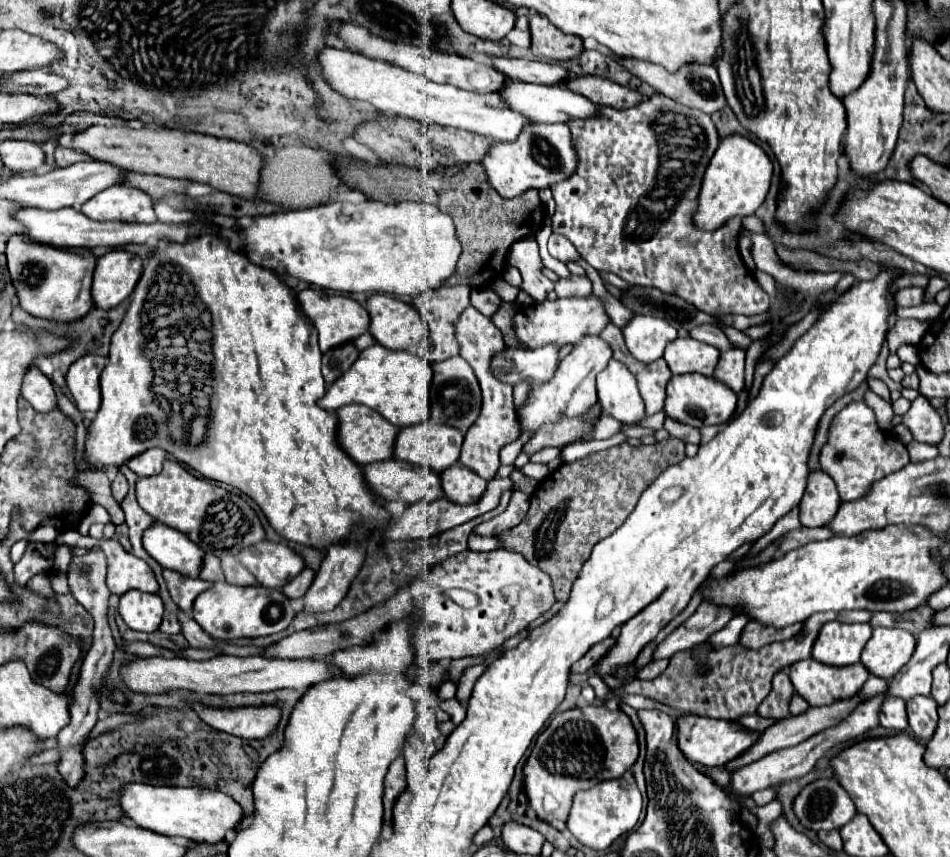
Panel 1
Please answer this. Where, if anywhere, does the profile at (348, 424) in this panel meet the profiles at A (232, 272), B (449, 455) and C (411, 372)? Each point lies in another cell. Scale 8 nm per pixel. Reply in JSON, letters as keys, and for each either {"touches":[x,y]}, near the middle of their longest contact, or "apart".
{"A":{"touches":[340,446]},"B":{"touches":[394,442]},"C":{"touches":[373,410]}}

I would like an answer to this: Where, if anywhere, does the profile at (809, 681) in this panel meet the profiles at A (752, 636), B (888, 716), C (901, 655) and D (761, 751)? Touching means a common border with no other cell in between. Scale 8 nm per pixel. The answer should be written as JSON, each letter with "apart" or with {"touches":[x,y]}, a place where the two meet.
{"A":"apart","B":"apart","C":{"touches":[865,667]},"D":{"touches":[834,702]}}

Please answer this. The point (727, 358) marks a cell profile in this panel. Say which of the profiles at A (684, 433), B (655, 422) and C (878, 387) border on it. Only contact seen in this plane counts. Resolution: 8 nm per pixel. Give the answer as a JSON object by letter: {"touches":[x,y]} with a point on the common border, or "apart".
{"A":"apart","B":"apart","C":"apart"}

